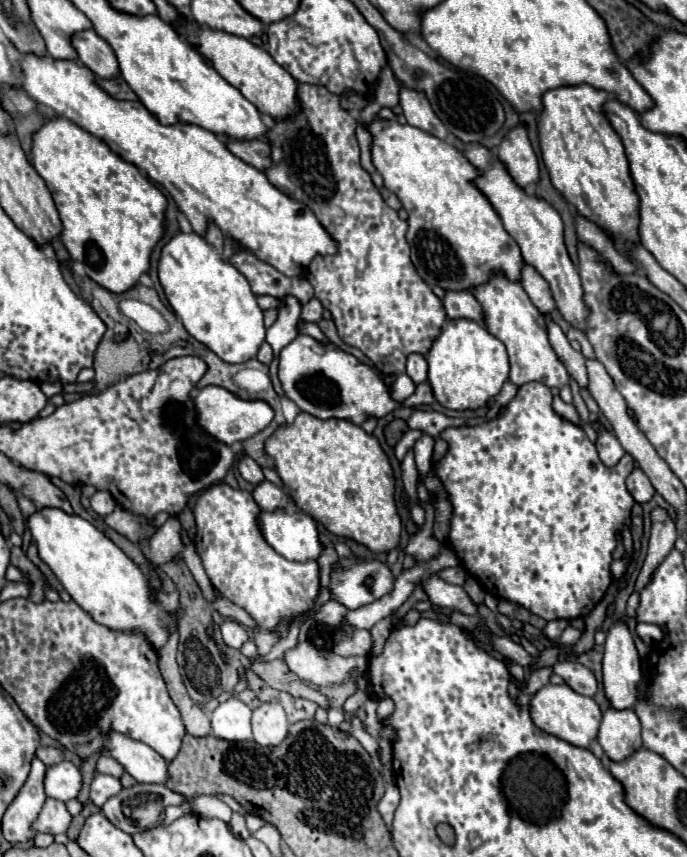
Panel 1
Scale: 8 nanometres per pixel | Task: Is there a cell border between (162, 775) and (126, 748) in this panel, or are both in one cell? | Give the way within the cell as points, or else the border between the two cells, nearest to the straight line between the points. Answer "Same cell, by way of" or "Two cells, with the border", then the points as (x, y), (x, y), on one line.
Same cell, by way of (157, 774)

